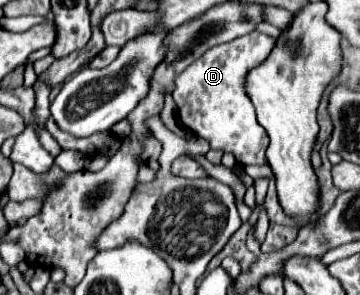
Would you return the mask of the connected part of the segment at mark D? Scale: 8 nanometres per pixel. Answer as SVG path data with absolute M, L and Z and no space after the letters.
M252 31L230 43L208 49L200 59L188 65L176 79L172 97L178 107L180 123L210 143L212 149L234 153L240 165L266 165L266 131L258 125L252 101L244 93L244 75L274 47L274 39Z

